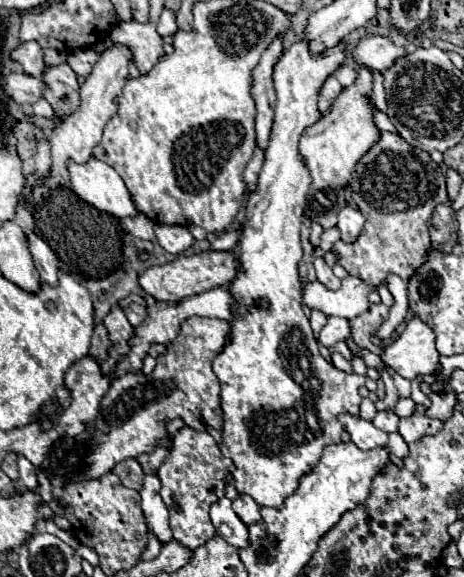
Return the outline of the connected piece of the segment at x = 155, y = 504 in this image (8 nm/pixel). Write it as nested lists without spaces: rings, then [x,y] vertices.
[[[144,474],[140,496],[142,496],[142,510],[148,520],[148,528],[164,544],[164,542],[170,542],[172,532],[168,530],[168,508],[160,498],[160,486],[162,484],[158,474]]]

